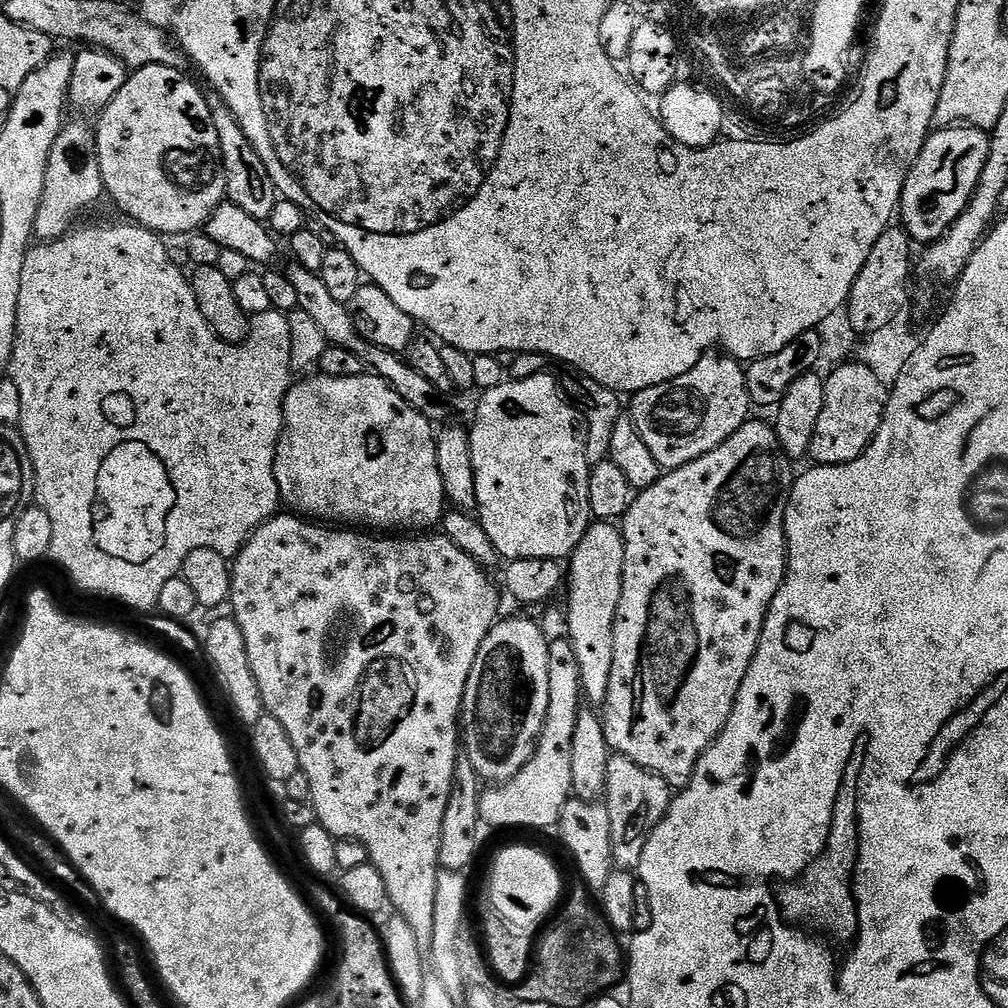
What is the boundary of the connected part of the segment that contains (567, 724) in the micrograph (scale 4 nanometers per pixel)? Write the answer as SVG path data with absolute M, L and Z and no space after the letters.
M553 639L548 645L548 665L550 666L550 710L544 723L544 733L536 745L536 753L505 784L488 786L480 794L480 819L492 828L552 828L560 823L560 815L566 802L573 795L570 776L570 756L574 754L574 728L578 726L578 714L582 707L580 671L578 658L574 658L574 646L568 639Z

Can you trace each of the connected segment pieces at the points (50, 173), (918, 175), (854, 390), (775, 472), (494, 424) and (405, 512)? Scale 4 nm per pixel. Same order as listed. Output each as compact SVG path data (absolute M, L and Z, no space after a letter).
M80 120L77 124L65 123L58 138L54 142L54 150L50 150L50 162L46 166L46 186L42 194L42 202L38 206L34 236L37 241L61 240L63 236L73 231L76 219L87 210L91 204L96 204L105 195L102 182L102 170L98 166L98 150L96 149L96 129L91 123Z
M971 126L942 128L929 135L918 162L908 171L898 209L899 219L904 219L902 227L913 241L920 243L921 240L921 245L927 246L940 239L960 217L962 210L966 210L978 186L978 178L982 178L990 144L991 139L985 129Z
M844 362L833 367L824 381L826 402L821 417L818 418L818 430L814 430L811 459L817 465L845 464L854 462L870 446L878 434L878 426L884 421L884 411L888 405L889 389L867 363L852 364Z
M752 418L734 434L730 434L730 438L722 442L722 446L710 450L710 454L702 454L702 458L681 468L665 471L660 480L654 482L654 486L639 489L632 497L628 513L624 515L622 531L626 546L626 562L622 574L622 598L618 602L618 614L614 618L614 670L610 670L610 690L602 706L604 733L613 753L630 758L630 762L638 762L638 766L658 774L666 783L672 785L673 789L679 790L687 786L698 766L698 760L711 744L716 743L720 731L726 726L734 710L742 678L746 678L746 670L750 670L750 662L758 650L762 626L774 602L774 594L778 594L784 574L788 571L784 515L788 495L792 493L794 483L792 468L793 461L789 460L782 450L775 427L771 423L763 424L762 421Z
M539 372L525 380L509 379L502 386L494 386L483 393L480 405L476 408L476 421L470 424L472 437L472 457L474 458L474 482L476 483L476 508L480 525L490 534L490 542L498 554L508 562L522 558L550 558L561 562L567 561L572 552L582 542L589 524L594 517L590 510L590 465L586 458L586 432L582 427L582 416L566 399L555 375Z
M312 374L305 379L308 380L305 384L296 382L288 389L284 429L274 466L280 499L287 507L288 504L292 507L289 509L293 513L316 522L339 522L364 530L435 529L432 527L443 521L446 511L444 483L436 453L437 433L427 417L413 412L385 380L368 379L367 375Z

